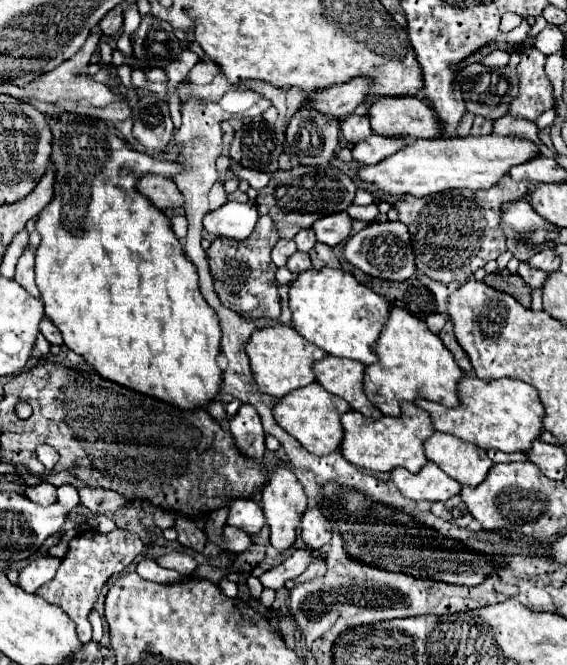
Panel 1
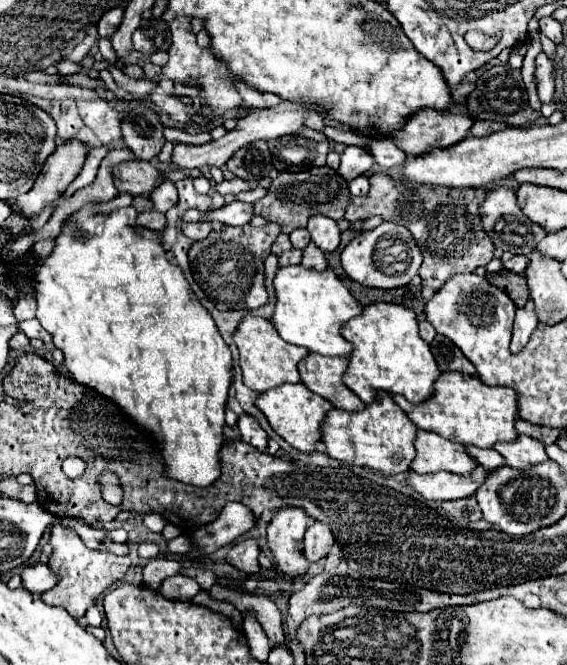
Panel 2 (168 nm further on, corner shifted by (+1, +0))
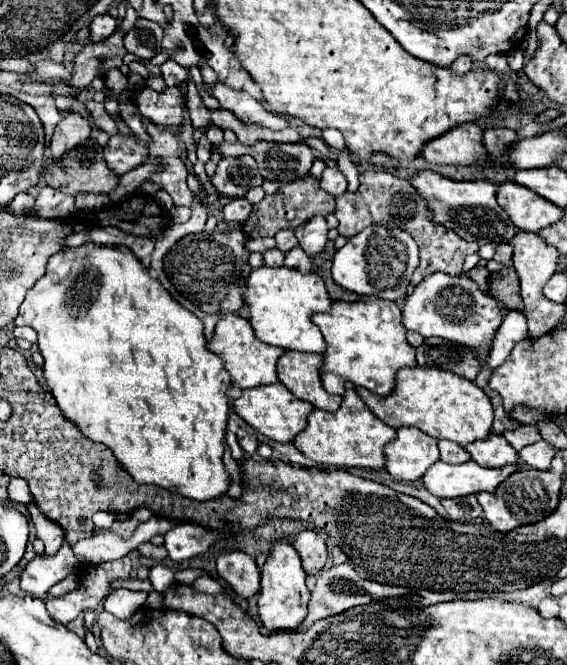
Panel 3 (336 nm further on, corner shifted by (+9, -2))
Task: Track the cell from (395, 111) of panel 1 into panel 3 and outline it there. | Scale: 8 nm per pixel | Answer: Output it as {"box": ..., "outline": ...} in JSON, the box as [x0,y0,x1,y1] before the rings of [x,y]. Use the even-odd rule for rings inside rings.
{"box":[421,123,489,165],"outline":[[[465,123],[425,143],[421,157],[431,165],[475,165],[489,153],[483,143],[483,129],[477,123]]]}

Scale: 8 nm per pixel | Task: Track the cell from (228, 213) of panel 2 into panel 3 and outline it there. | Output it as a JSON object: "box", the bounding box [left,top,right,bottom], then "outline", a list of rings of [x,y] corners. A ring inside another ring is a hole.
{"box":[221,199,251,223],"outline":[[[231,199],[221,209],[221,213],[223,213],[225,221],[239,221],[239,223],[243,223],[249,217],[249,213],[251,213],[251,203],[247,199]]]}

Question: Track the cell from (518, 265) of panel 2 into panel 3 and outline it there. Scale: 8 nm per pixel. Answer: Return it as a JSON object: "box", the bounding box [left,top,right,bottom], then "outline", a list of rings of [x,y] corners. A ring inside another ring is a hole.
{"box":[493,245,513,265],"outline":[[[497,245],[493,259],[499,261],[499,263],[503,263],[503,265],[509,265],[511,263],[511,253],[513,253],[511,245]]]}

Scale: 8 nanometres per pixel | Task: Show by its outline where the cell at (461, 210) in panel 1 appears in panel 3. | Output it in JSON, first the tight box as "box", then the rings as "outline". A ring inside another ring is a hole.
{"box":[335,169,479,285],"outline":[[[375,169],[363,171],[359,179],[361,179],[361,185],[355,193],[345,193],[343,197],[337,197],[335,217],[339,219],[339,227],[337,227],[339,235],[349,239],[371,223],[391,221],[399,225],[401,229],[405,229],[417,241],[419,251],[421,251],[421,263],[411,277],[411,285],[421,283],[427,275],[437,273],[437,271],[447,273],[447,275],[461,275],[463,261],[469,253],[477,253],[479,249],[477,243],[469,243],[457,237],[453,231],[445,229],[443,225],[431,223],[427,203],[417,195],[417,191],[409,185],[407,179],[399,179],[399,177],[393,177],[391,173],[375,171]]]}

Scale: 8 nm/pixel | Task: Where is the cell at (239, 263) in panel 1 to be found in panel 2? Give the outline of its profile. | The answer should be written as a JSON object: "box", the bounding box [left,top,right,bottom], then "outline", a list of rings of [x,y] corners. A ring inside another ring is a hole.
{"box":[189,215,281,311],"outline":[[[255,215],[245,227],[223,227],[221,231],[211,231],[207,239],[193,243],[189,249],[193,277],[217,309],[251,311],[269,301],[265,289],[265,259],[279,233],[281,229],[277,223],[269,223],[265,217]]]}

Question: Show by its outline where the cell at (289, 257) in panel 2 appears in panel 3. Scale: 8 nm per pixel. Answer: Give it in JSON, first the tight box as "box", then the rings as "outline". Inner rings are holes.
{"box":[263,249,283,267],"outline":[[[269,249],[263,253],[263,261],[267,267],[281,267],[283,265],[283,253],[279,249]]]}

